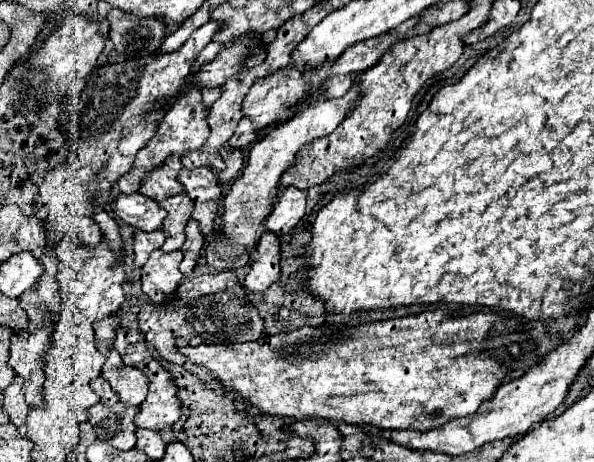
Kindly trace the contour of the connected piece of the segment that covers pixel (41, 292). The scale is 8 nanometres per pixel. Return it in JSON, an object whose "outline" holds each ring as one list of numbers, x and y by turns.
{"outline":[[38,254,38,262,44,266,44,274,30,290,26,290,20,296,20,304,34,326,42,326,46,310,50,312,52,320,57,320,61,309,61,298,58,296,58,282,56,282,60,260,56,256]]}

